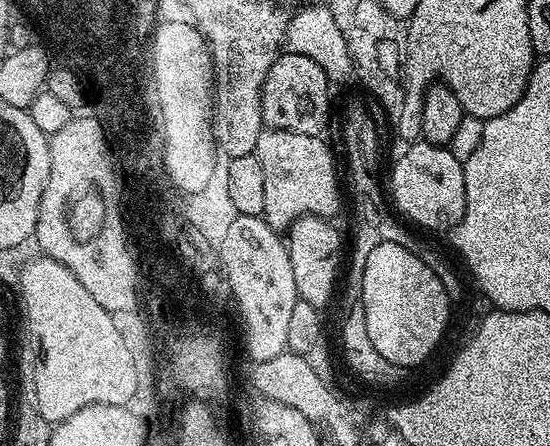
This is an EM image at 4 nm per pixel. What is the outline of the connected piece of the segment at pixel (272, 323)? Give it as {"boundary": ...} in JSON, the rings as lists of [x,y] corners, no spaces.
{"boundary":[[[239,215],[229,226],[224,245],[217,253],[222,264],[222,274],[226,277],[229,298],[234,298],[234,307],[238,310],[238,323],[242,326],[242,343],[250,354],[251,360],[267,363],[272,357],[280,357],[288,350],[288,324],[292,318],[292,305],[298,303],[296,277],[292,277],[292,261],[286,251],[286,245],[279,232],[266,224],[261,215]]]}

